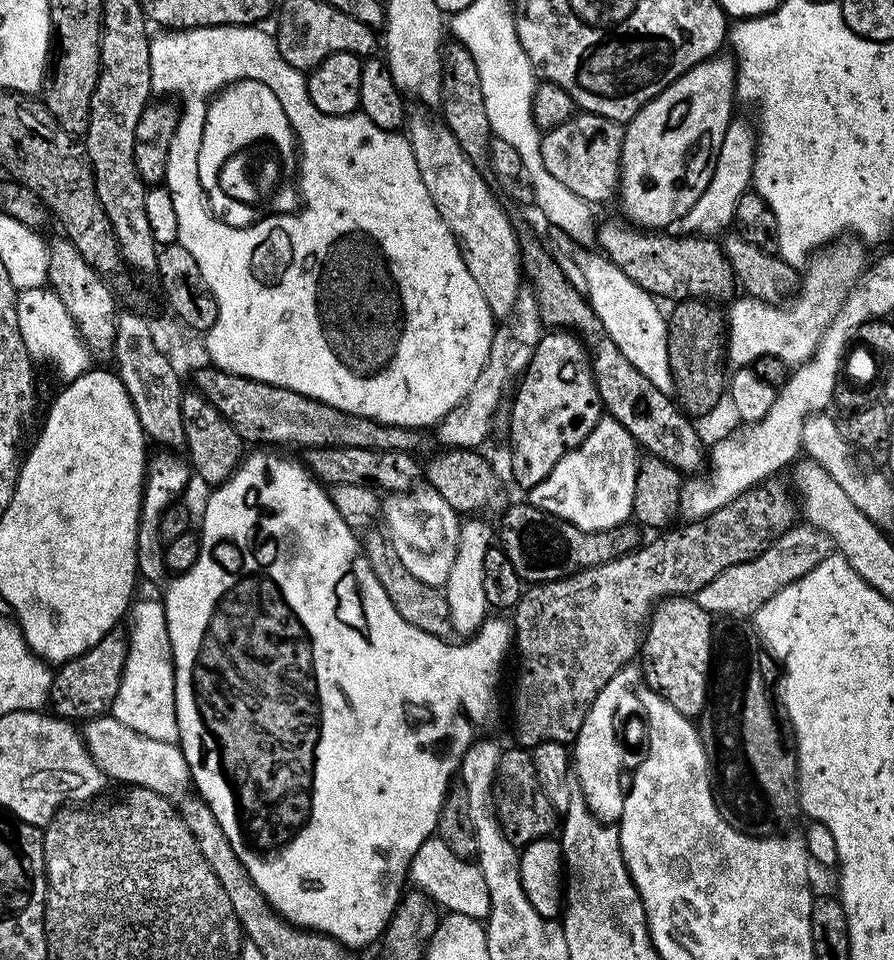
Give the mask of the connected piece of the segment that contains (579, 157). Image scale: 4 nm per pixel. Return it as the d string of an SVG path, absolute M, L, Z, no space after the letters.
M581 111L562 122L562 126L543 133L540 142L542 162L546 162L546 170L550 170L567 190L572 190L592 206L598 206L603 200L617 195L623 141L624 128L617 121Z

